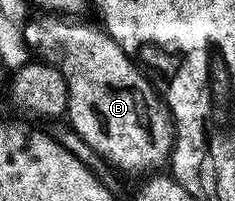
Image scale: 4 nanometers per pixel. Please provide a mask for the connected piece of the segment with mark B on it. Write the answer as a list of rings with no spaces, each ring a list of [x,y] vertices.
[[[40,16],[37,22],[25,21],[24,40],[36,50],[41,59],[61,70],[68,88],[68,123],[75,132],[82,136],[92,150],[107,161],[112,168],[121,173],[155,173],[156,168],[164,165],[171,157],[175,143],[175,126],[172,124],[171,111],[161,93],[145,71],[129,57],[128,53],[117,44],[99,25],[83,26],[80,20],[65,20],[60,16]]]

